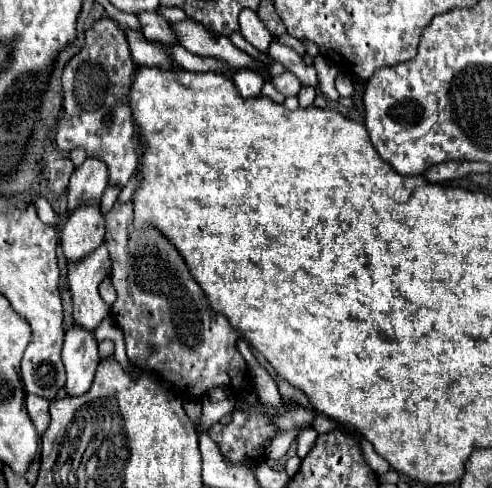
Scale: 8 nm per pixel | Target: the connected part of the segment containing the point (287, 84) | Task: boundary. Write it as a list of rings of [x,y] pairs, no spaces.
[[[283,72],[279,76],[273,76],[273,86],[283,94],[283,96],[297,96],[299,94],[299,88],[301,88],[301,82],[297,76],[289,74],[289,72]]]

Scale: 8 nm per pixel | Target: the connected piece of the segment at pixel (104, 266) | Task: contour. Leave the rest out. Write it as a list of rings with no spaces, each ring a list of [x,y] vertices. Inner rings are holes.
[[[105,244],[91,252],[77,264],[67,264],[69,288],[73,294],[73,318],[75,324],[87,332],[95,332],[97,326],[109,318],[111,306],[99,296],[99,284],[111,274],[111,258]]]

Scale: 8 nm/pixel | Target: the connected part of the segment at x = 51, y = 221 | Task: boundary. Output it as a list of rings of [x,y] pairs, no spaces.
[[[37,198],[35,200],[35,204],[37,204],[37,214],[39,214],[39,218],[45,222],[45,224],[49,224],[49,226],[55,226],[57,222],[59,222],[59,214],[49,206],[49,202],[45,200],[45,198]]]

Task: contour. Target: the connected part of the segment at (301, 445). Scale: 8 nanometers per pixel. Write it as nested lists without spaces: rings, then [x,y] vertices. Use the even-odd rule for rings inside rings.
[[[307,426],[307,428],[301,428],[301,430],[299,430],[295,442],[297,442],[297,454],[299,454],[301,458],[307,456],[307,452],[309,452],[309,448],[313,446],[315,438],[317,438],[317,432],[315,432],[313,426]]]

